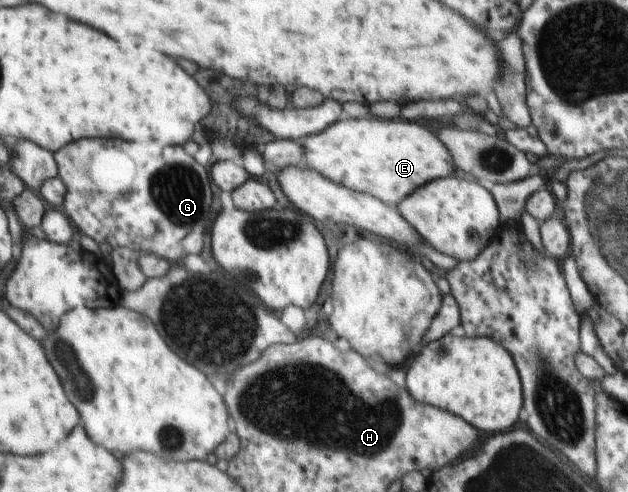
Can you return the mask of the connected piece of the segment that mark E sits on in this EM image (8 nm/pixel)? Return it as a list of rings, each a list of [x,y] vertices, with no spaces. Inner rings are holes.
[[[401,117],[342,118],[323,132],[307,137],[303,145],[303,164],[333,182],[370,194],[389,206],[397,206],[428,182],[453,175],[457,167],[452,154],[439,137],[419,125]]]

